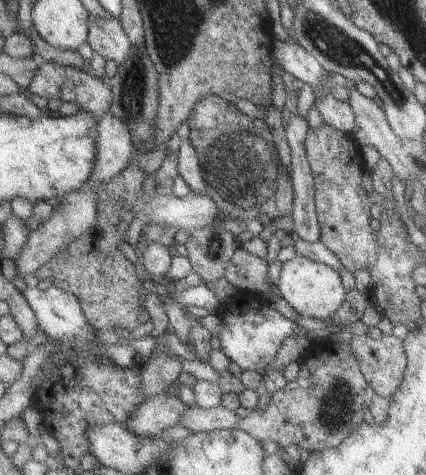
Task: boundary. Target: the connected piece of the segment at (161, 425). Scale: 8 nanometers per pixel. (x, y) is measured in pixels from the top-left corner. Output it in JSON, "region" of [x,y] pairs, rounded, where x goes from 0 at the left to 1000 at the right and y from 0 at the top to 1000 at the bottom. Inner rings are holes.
{"region":[[[357,832],[310,863],[310,876],[300,876],[291,897],[324,916],[376,914],[423,893],[423,876],[432,876],[437,857],[418,834]]]}

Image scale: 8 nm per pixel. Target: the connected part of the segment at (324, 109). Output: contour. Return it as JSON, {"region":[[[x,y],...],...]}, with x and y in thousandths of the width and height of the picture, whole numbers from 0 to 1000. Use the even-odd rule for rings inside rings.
{"region":[[[746,206],[737,215],[754,251],[770,265],[798,278],[822,282],[833,261],[833,234],[817,213],[793,213],[768,206]]]}

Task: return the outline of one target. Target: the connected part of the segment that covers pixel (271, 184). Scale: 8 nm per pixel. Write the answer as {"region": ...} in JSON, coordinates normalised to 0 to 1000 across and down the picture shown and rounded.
{"region":[[[488,200],[460,213],[439,261],[446,269],[441,297],[465,326],[474,375],[484,387],[484,411],[512,429],[521,446],[570,465],[582,459],[601,461],[617,474],[683,446],[690,413],[683,371],[676,371],[676,358],[662,345],[641,276],[620,251],[592,248],[559,232],[554,217],[535,215],[507,200]]]}

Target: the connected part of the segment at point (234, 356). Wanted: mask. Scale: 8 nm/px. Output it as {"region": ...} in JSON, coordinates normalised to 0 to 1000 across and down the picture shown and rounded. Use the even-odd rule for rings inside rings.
{"region":[[[601,623],[587,632],[573,632],[573,661],[568,657],[542,657],[540,642],[528,642],[528,651],[514,661],[516,699],[509,699],[516,712],[521,737],[535,754],[559,766],[568,779],[596,779],[615,785],[624,771],[634,771],[667,724],[676,707],[702,705],[704,691],[685,672],[669,669],[657,657],[650,657],[634,644],[606,632]],[[601,636],[610,640],[601,653]]]}

